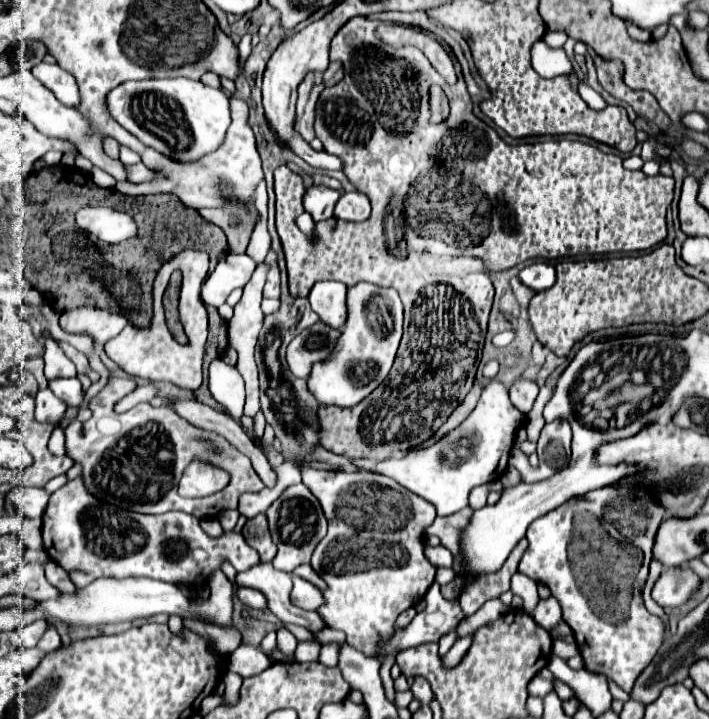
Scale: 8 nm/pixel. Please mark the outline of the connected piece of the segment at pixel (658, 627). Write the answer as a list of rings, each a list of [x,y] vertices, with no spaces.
[[[606,486],[590,492],[590,504],[582,498],[572,498],[560,508],[536,518],[526,530],[530,544],[520,560],[518,572],[534,582],[546,584],[560,602],[562,618],[574,630],[586,668],[612,678],[622,690],[630,692],[640,670],[652,662],[662,644],[664,624],[646,610],[642,602],[646,578],[638,578],[638,574],[646,566],[648,576],[654,534],[666,514],[658,502],[652,502],[652,510],[644,518],[644,530],[640,534],[624,534],[620,522],[608,522],[604,518],[604,510],[606,514],[618,514],[616,498],[624,498],[624,494],[628,490]]]

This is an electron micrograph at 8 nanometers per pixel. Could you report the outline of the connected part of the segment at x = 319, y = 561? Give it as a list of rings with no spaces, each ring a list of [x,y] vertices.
[[[294,458],[292,462],[298,464],[302,482],[320,500],[328,518],[328,534],[316,546],[310,562],[312,568],[328,582],[328,588],[324,590],[326,604],[320,606],[318,612],[330,628],[346,632],[346,642],[350,646],[374,658],[378,654],[380,640],[386,640],[394,634],[394,620],[398,614],[416,606],[434,582],[436,568],[428,562],[422,548],[424,528],[434,522],[436,508],[386,476],[376,476],[370,472],[338,474],[330,470],[316,470],[308,466],[306,458]]]

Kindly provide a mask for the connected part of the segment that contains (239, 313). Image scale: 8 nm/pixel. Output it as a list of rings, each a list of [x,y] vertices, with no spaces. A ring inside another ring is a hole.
[[[260,264],[252,276],[252,280],[244,286],[244,294],[242,294],[242,300],[234,306],[234,316],[230,320],[230,346],[234,346],[234,350],[238,352],[238,372],[242,374],[244,378],[244,386],[246,386],[246,404],[244,404],[244,414],[246,416],[254,416],[258,410],[260,410],[260,400],[258,400],[258,370],[256,370],[256,362],[254,362],[254,346],[256,346],[256,340],[258,340],[258,334],[260,334],[260,328],[262,328],[262,322],[264,322],[264,314],[260,310],[260,302],[262,302],[262,286],[264,286],[264,280],[266,280],[266,266]]]

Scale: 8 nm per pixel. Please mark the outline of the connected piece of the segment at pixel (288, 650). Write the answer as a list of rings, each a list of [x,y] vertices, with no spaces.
[[[286,628],[278,630],[278,648],[280,648],[280,652],[292,656],[294,650],[296,650],[296,644],[298,644],[298,640]]]

